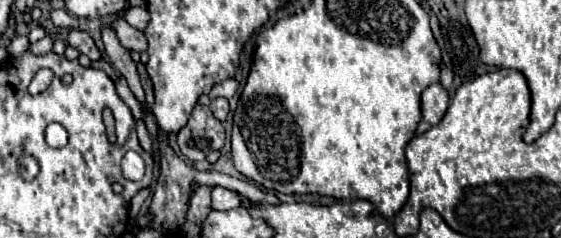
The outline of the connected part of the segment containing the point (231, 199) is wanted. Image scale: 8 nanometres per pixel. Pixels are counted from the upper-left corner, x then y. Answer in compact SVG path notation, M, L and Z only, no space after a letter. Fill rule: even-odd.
M213 188L211 198L213 198L211 208L217 208L217 210L229 210L229 208L235 208L235 206L239 206L243 202L241 194L225 190L225 188Z

